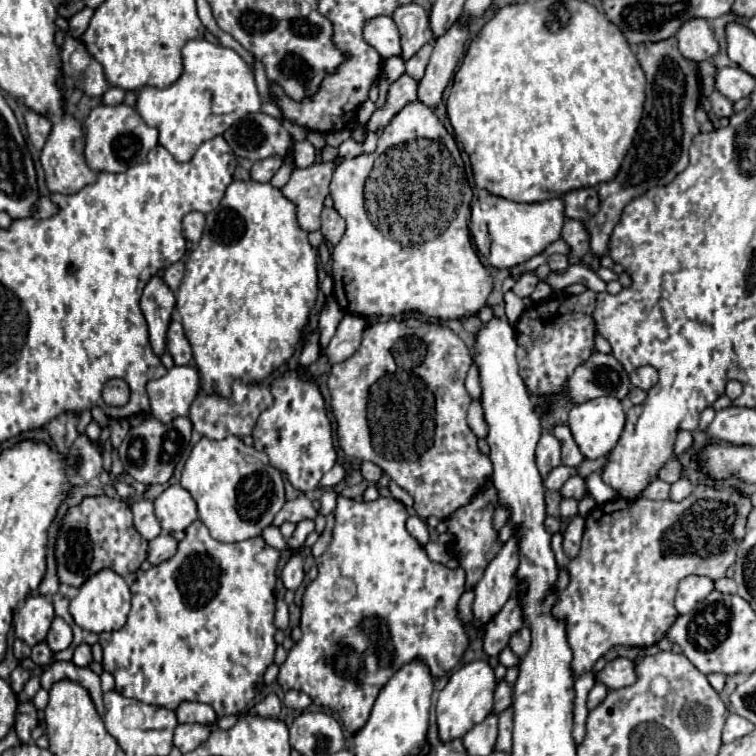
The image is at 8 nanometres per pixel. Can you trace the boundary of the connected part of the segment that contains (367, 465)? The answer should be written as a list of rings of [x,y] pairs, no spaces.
[[[363,461],[363,463],[361,463],[361,473],[363,473],[363,477],[365,477],[369,483],[377,483],[383,471],[381,471],[379,465],[375,465],[375,463],[371,463],[371,461]]]

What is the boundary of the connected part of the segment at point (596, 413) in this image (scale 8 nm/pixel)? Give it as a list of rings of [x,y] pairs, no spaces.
[[[615,397],[591,399],[581,405],[575,405],[569,411],[569,429],[571,429],[573,439],[579,445],[585,459],[605,457],[617,445],[617,441],[623,433],[623,427],[625,427],[625,411],[623,411],[621,401]]]

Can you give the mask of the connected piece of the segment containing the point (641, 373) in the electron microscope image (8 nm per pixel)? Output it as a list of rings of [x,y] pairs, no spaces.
[[[645,365],[645,367],[639,367],[637,371],[633,371],[631,375],[631,385],[633,387],[639,387],[639,389],[643,389],[643,391],[649,391],[655,383],[657,383],[657,371],[653,369],[653,367],[649,367],[649,365]]]

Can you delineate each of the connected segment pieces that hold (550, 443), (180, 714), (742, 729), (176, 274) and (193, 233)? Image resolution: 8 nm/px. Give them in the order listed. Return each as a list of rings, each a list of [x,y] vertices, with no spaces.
[[[547,431],[541,435],[541,441],[537,445],[537,467],[541,475],[547,477],[547,473],[557,465],[561,465],[561,445],[553,433]]]
[[[181,703],[177,707],[177,719],[179,723],[199,723],[199,725],[215,725],[217,723],[217,715],[213,711],[211,705],[205,703]]]
[[[731,713],[723,727],[723,743],[731,743],[731,741],[751,733],[753,729],[755,729],[755,725],[751,721],[745,721],[743,717],[737,717],[735,713]]]
[[[177,261],[177,263],[173,263],[171,267],[165,269],[165,273],[163,273],[163,281],[169,285],[169,289],[171,289],[173,293],[179,289],[179,283],[181,283],[181,279],[183,279],[183,273],[185,273],[185,265],[183,265],[183,261]]]
[[[187,213],[183,217],[183,237],[191,243],[197,243],[201,239],[201,233],[203,233],[203,227],[205,227],[205,215],[203,213]]]

